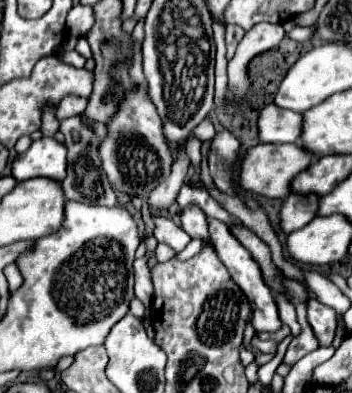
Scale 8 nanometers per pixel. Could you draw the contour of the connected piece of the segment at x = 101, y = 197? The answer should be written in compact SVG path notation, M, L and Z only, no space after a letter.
M64 118L60 122L60 130L64 134L64 144L68 148L68 176L62 182L64 194L68 200L74 202L86 202L86 204L102 204L102 206L114 206L116 204L116 194L108 184L106 172L102 172L102 164L98 158L98 144L100 138L86 128L80 118Z

